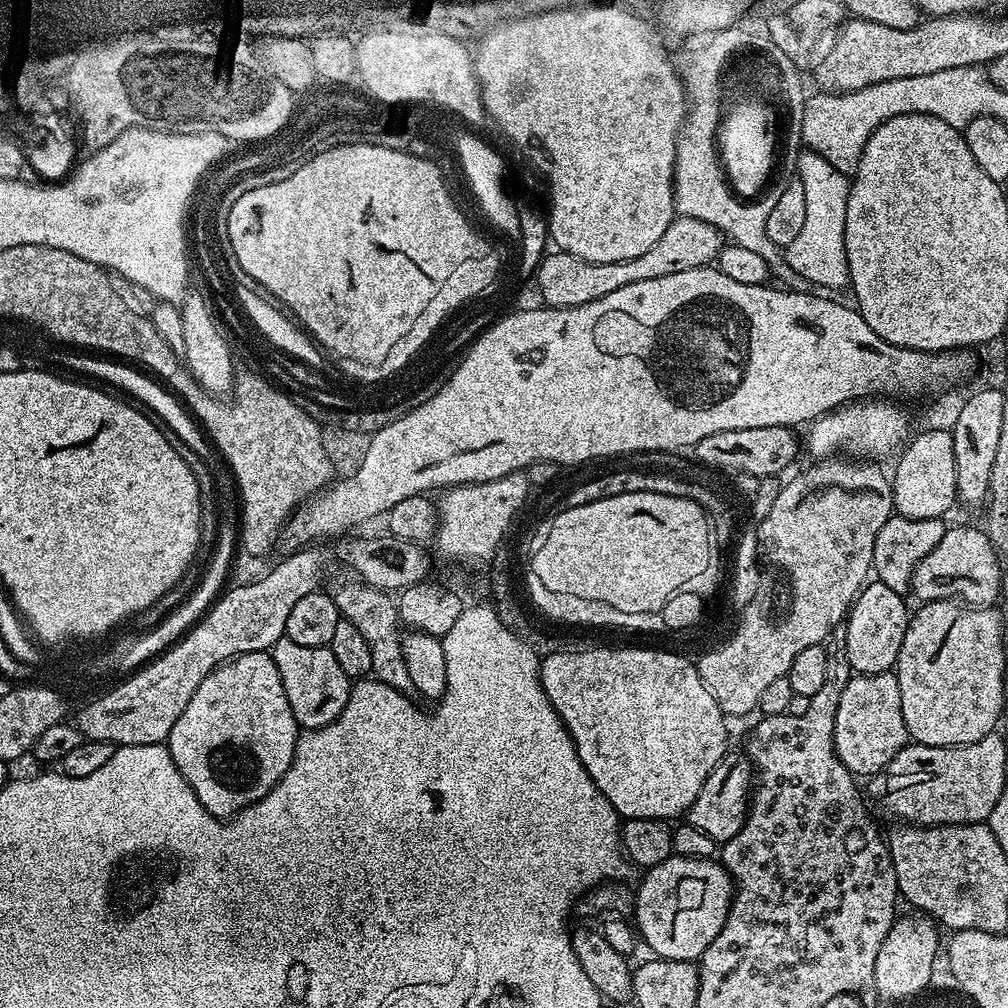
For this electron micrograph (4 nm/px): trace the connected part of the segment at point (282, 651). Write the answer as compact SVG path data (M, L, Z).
M284 635L270 649L274 658L274 666L278 666L278 674L282 678L282 690L286 690L286 702L290 702L290 710L294 710L294 718L301 729L321 728L330 726L342 714L348 696L352 692L350 678L338 666L338 658L334 658L331 647L315 648L314 646L298 646L298 642L290 642Z

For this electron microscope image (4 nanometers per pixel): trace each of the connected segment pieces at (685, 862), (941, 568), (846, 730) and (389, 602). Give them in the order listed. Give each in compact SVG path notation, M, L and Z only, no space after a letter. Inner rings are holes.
M675 854L658 866L643 873L644 881L635 889L634 927L639 939L649 948L653 957L661 960L699 961L700 955L718 938L728 917L734 895L734 881L724 865L715 859L699 860Z
M949 527L946 534L942 534L942 542L922 558L918 564L918 570L914 570L914 578L910 589L911 595L917 596L917 601L927 602L930 600L954 600L961 604L975 606L977 608L987 608L995 605L1001 599L1000 595L1000 559L996 557L994 546L990 538L984 533L983 527L976 528L955 528Z
M889 670L862 676L853 675L846 682L846 690L842 690L842 698L838 701L838 714L834 726L834 746L838 758L857 777L872 776L883 773L888 763L909 743L906 722L902 718L902 690L898 690L898 678L895 671Z
M366 583L340 584L336 589L331 589L330 595L334 606L338 606L343 619L354 622L362 638L366 638L366 646L370 646L371 675L386 686L405 694L413 691L410 670L406 670L406 658L402 658L402 623L397 612L397 601L389 593L372 588Z

